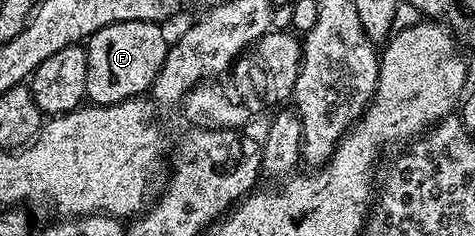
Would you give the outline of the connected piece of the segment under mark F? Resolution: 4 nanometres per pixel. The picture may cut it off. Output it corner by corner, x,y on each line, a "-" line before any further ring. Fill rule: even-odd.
130,20
106,24
86,41
87,94
92,105
116,104
142,97
157,78
167,57
169,39
153,20

